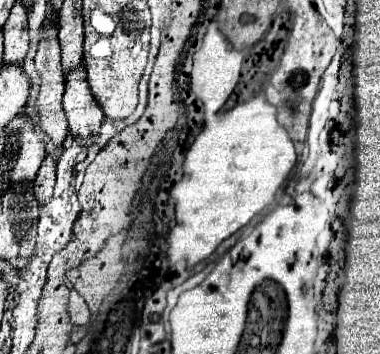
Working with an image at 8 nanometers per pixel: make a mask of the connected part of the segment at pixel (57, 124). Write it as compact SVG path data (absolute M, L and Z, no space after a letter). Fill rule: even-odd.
M43 21L43 29L39 33L39 49L35 55L35 67L41 75L41 91L39 91L39 99L37 99L37 107L39 107L39 115L41 115L41 129L51 137L51 141L59 147L65 141L67 135L67 119L63 113L63 91L65 91L65 81L63 81L63 65L59 65L59 41L57 41L57 25L51 27L51 21Z

